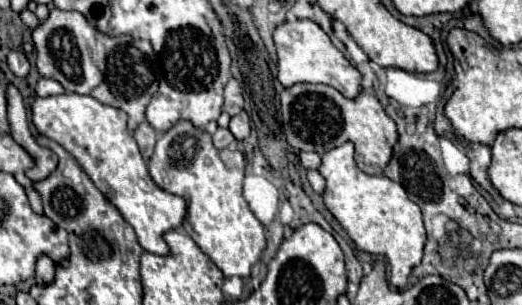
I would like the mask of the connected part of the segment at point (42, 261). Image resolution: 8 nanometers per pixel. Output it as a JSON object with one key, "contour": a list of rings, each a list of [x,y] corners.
{"contour":[[[41,254],[37,258],[37,274],[35,274],[35,280],[39,284],[49,284],[55,276],[55,264],[53,260],[47,256],[47,254]]]}

